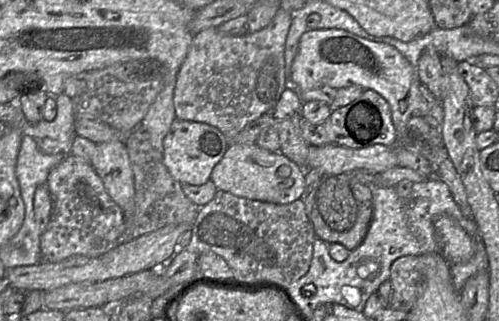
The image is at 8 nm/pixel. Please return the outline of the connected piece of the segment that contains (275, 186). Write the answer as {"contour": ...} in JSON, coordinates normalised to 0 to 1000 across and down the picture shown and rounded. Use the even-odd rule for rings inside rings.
{"contour":[[[461,445],[425,530],[421,561],[441,595],[477,614],[557,639],[599,623],[611,595],[611,536],[563,474],[543,474],[513,449]]]}

